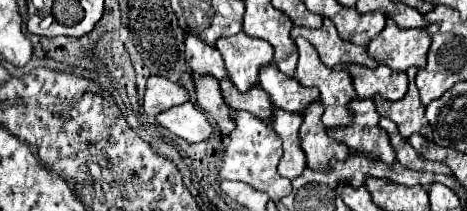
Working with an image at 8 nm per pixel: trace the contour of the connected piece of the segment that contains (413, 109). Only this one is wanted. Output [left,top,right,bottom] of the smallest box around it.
[373,67,431,139]

